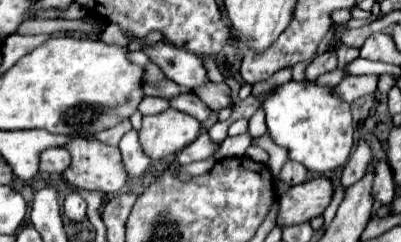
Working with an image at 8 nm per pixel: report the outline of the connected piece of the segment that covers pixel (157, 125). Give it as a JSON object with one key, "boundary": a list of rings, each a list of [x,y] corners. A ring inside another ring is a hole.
{"boundary":[[[168,109],[142,119],[140,145],[150,159],[166,159],[180,153],[200,133],[200,123],[186,113]]]}

